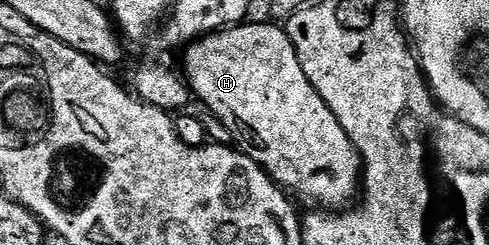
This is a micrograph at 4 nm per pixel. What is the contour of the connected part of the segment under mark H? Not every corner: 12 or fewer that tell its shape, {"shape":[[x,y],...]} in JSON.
{"shape":[[282,26],[184,50],[192,96],[317,211],[361,157]]}

